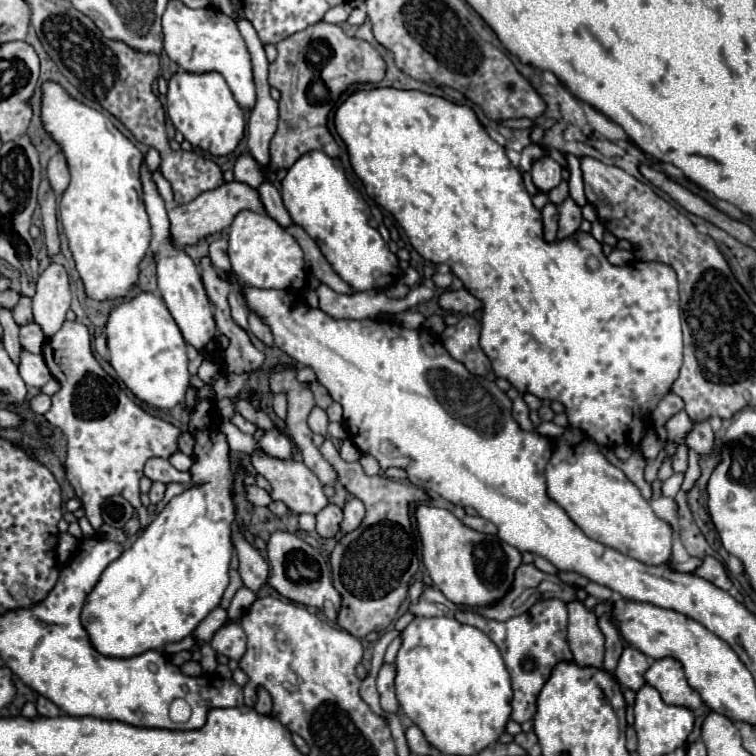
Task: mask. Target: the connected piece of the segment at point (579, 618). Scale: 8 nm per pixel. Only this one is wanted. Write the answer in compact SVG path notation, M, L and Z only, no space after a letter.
M567 603L569 609L569 647L579 667L601 667L605 653L605 637L597 627L597 617L583 603Z

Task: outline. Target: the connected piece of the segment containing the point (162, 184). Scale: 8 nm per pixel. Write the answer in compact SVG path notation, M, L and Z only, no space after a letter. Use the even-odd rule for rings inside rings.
M155 171L152 173L152 179L157 185L157 189L160 195L163 197L163 200L168 206L169 203L174 202L174 194L171 188L170 183L163 177L160 171Z

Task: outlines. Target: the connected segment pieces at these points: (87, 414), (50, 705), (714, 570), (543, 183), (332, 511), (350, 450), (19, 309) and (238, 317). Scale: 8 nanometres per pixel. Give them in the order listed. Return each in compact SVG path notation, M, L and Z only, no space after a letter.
M65 321L55 337L43 345L43 357L51 375L59 381L61 389L51 397L51 409L43 419L59 427L69 443L65 471L71 487L83 503L85 517L93 529L101 529L101 505L111 495L123 495L139 513L141 529L149 525L149 513L139 501L139 479L143 465L151 457L167 459L177 451L179 429L171 423L151 417L133 399L125 395L119 383L103 371L91 351L89 329L79 321Z
M39 697L37 699L37 711L39 711L39 715L45 715L45 717L57 717L57 715L61 715L59 707L53 701L49 701L47 697Z
M707 557L707 559L703 559L703 565L695 571L695 575L699 575L699 577L703 577L703 579L707 579L707 581L711 581L711 583L715 583L717 587L721 587L721 589L731 589L731 579L727 577L727 571L725 571L725 567L723 567L723 563L721 561L715 561L713 557Z
M541 157L539 161L533 163L531 175L533 175L535 187L547 193L561 183L561 165L551 157Z
M329 503L325 509L317 513L317 533L321 537L333 537L339 531L339 523L343 519L341 507Z
M345 439L345 441L343 441L343 445L341 445L341 451L339 451L339 453L341 453L341 457L343 457L345 461L357 461L357 459L361 457L361 451L359 451L359 449L349 441L349 439Z
M21 295L19 303L13 307L13 319L17 325L29 325L33 321L33 315L31 315L31 299Z
M235 291L229 293L229 305L231 305L231 315L233 315L235 323L237 323L239 327L247 329L247 327L249 327L249 325L247 325L247 307L241 303L241 299L237 297Z

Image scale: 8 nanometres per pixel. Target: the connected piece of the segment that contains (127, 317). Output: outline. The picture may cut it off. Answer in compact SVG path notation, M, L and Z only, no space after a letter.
M139 293L135 299L115 307L104 334L111 353L109 363L139 401L157 409L171 409L185 399L191 377L187 371L185 339L159 295Z

